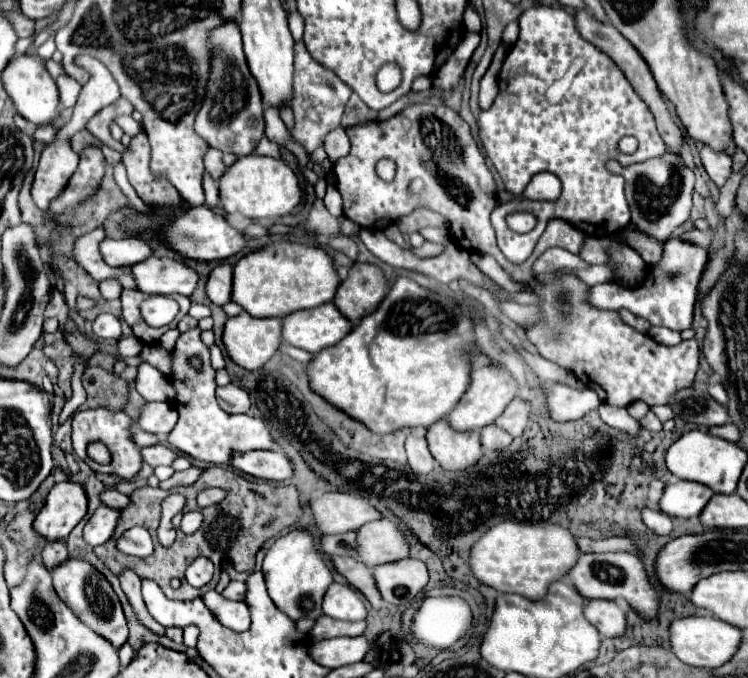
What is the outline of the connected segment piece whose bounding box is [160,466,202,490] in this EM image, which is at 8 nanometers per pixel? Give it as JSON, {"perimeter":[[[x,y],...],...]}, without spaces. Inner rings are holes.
{"perimeter":[[[194,466],[184,470],[184,472],[174,472],[168,480],[160,482],[160,488],[162,490],[170,490],[170,488],[176,488],[176,486],[190,486],[190,484],[194,484],[198,480],[200,474],[202,474],[202,470],[194,468]]]}

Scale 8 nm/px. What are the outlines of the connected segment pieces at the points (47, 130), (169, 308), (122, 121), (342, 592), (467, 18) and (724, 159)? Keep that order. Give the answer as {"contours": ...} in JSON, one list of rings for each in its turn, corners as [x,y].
{"contours":[[[[42,126],[32,132],[34,142],[40,142],[40,144],[48,144],[50,140],[54,140],[54,136],[56,136],[56,128],[50,128],[50,126]]],[[[150,296],[148,300],[142,302],[142,318],[146,320],[146,324],[154,328],[170,324],[176,314],[178,302],[172,300],[170,296]]],[[[118,116],[116,118],[116,124],[128,134],[128,136],[138,136],[140,134],[140,130],[142,130],[142,124],[140,122],[136,122],[132,116]]],[[[330,584],[324,602],[322,602],[322,612],[330,618],[336,620],[364,620],[366,618],[366,606],[364,606],[364,596],[350,588],[348,584]]],[[[468,8],[466,14],[464,14],[464,26],[465,31],[480,32],[482,28],[481,18],[478,15],[476,8]]],[[[706,144],[700,148],[700,156],[708,176],[722,188],[732,174],[732,156],[726,156],[726,152],[714,152],[712,148],[706,148]]]]}

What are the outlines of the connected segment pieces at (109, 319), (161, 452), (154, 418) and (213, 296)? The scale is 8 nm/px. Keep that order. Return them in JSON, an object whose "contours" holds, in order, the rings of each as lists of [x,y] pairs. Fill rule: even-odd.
{"contours":[[[[100,314],[96,320],[94,320],[94,332],[96,336],[100,338],[114,338],[114,340],[120,340],[122,336],[122,326],[120,326],[120,320],[112,314]]],[[[156,444],[156,446],[142,448],[140,454],[142,454],[142,460],[144,460],[146,464],[150,464],[152,468],[156,468],[156,466],[170,466],[172,460],[176,458],[174,450],[170,450],[170,448],[164,446],[164,444]]],[[[146,402],[140,406],[138,426],[144,432],[164,438],[176,426],[176,420],[178,412],[170,402]]],[[[220,264],[208,276],[206,296],[210,298],[212,304],[224,306],[226,302],[230,302],[230,292],[232,292],[232,266]]]]}

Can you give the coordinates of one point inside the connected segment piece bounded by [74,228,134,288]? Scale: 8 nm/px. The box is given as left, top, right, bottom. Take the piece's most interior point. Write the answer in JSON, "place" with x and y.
{"place":[86,253]}

